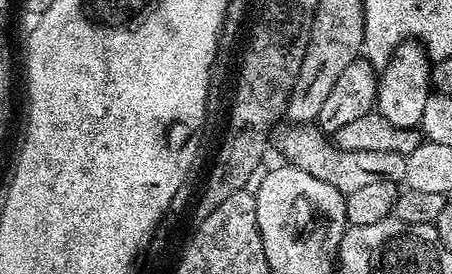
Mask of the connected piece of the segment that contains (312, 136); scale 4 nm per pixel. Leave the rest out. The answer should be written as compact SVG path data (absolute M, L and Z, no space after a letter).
M299 124L294 128L289 128L286 135L279 140L281 154L286 163L290 166L298 166L303 172L315 176L315 180L323 180L323 184L331 184L340 194L350 194L356 192L358 188L363 188L378 180L391 180L398 184L405 181L405 156L396 155L395 152L367 152L367 151L345 151L337 146L337 143L330 140L327 135L313 124Z

